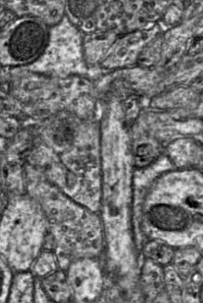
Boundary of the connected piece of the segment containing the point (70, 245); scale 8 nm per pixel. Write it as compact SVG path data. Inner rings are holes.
M29 162L23 164L23 170L26 194L41 206L47 220L48 232L54 236L53 252L58 268L66 271L74 260L81 258L102 259L105 252L105 236L100 214L74 202L52 184L40 169Z

